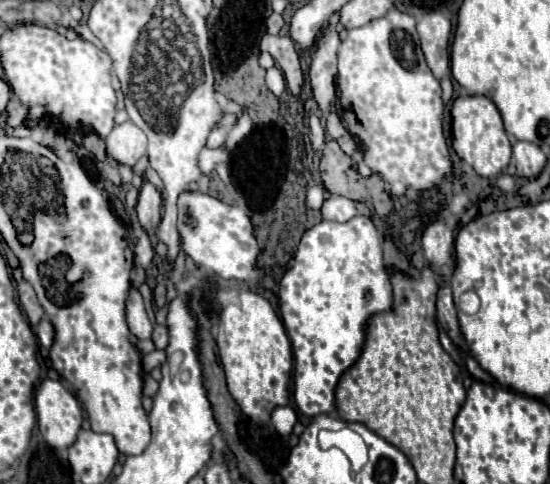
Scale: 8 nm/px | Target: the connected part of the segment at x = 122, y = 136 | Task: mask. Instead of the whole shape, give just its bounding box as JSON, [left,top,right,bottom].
[105,121,147,165]

